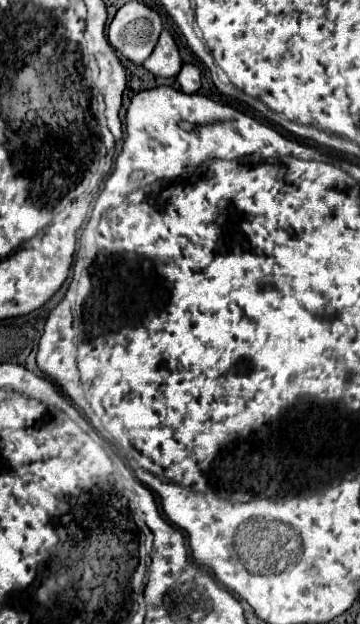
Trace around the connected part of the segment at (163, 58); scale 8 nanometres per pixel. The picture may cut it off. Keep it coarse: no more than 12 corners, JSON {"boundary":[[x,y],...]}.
{"boundary":[[164,29],[144,67],[156,77],[174,77],[182,57]]}

